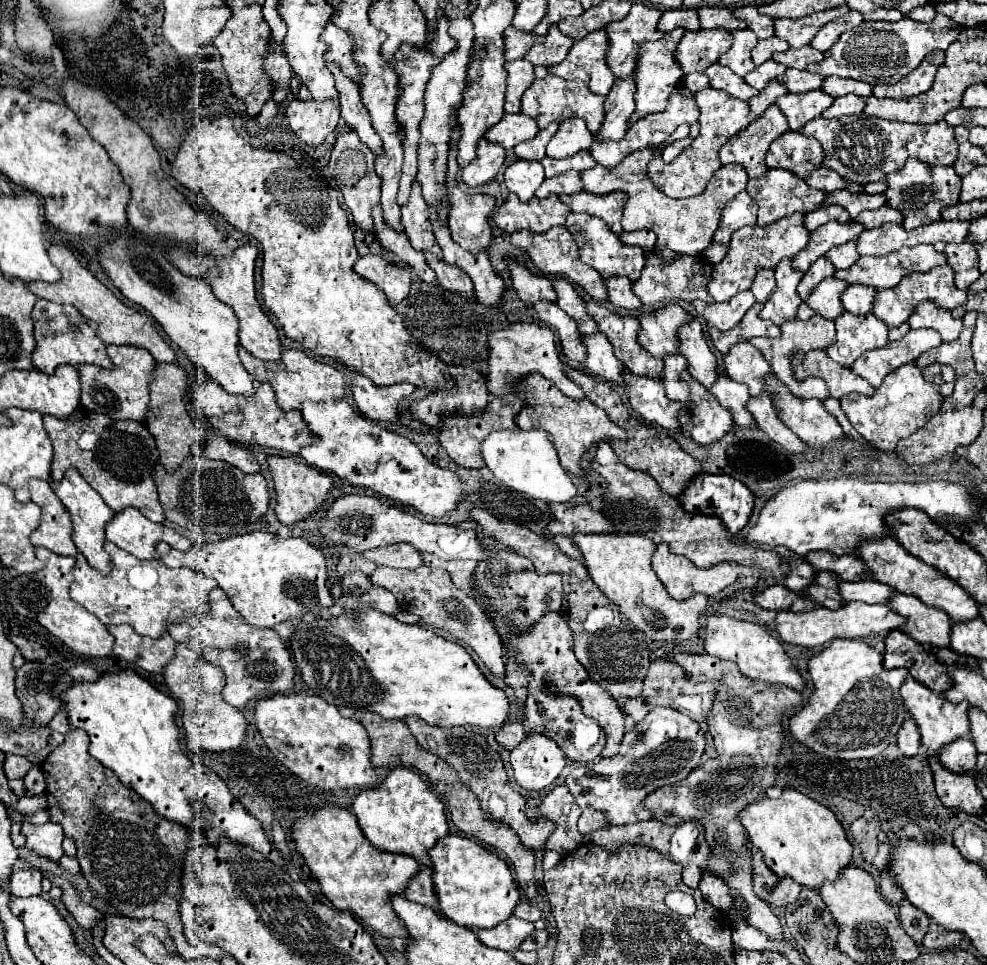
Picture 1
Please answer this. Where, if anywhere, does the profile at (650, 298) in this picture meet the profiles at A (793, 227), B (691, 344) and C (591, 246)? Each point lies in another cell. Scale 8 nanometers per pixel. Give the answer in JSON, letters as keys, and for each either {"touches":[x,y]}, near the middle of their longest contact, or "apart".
{"A":{"touches":[709,282]},"B":"apart","C":{"touches":[642,269]}}

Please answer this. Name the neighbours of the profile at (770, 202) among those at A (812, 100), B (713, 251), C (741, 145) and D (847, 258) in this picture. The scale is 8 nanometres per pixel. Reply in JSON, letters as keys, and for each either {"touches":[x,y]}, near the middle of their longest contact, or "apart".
{"A":"apart","B":"apart","C":{"touches":[759,175]},"D":"apart"}

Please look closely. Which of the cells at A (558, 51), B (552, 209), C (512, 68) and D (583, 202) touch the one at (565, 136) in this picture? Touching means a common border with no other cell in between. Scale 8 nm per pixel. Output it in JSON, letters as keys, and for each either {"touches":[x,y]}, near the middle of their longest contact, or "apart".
{"A":"apart","B":"apart","C":"apart","D":"apart"}

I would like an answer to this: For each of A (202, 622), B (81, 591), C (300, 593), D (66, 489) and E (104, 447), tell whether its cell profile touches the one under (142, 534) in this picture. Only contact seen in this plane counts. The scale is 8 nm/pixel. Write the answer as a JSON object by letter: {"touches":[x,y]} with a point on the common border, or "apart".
{"A":"apart","B":{"touches":[128,551]},"C":{"touches":[171,546]},"D":{"touches":[106,526]},"E":{"touches":[142,514]}}

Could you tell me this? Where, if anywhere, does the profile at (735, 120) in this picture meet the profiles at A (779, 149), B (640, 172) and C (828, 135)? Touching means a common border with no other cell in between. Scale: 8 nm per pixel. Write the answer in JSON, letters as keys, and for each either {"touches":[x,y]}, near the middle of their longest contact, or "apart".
{"A":"apart","B":{"touches":[668,195]},"C":"apart"}

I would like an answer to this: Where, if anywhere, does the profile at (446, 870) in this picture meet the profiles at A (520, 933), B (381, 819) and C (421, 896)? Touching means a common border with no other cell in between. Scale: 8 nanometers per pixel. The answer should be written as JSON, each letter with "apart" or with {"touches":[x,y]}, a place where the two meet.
{"A":{"touches":[495,925]},"B":{"touches":[433,845]},"C":{"touches":[435,889]}}

